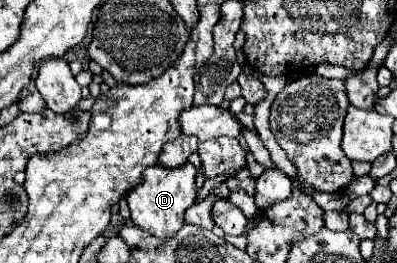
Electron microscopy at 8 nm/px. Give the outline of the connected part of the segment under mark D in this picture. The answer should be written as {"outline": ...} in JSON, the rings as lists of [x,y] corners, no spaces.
{"outline":[[[185,162],[179,168],[165,168],[161,164],[149,166],[143,172],[143,184],[139,184],[127,194],[127,204],[131,210],[133,224],[159,238],[173,236],[183,226],[185,210],[197,200],[195,174],[197,174],[197,168],[191,162]]]}

